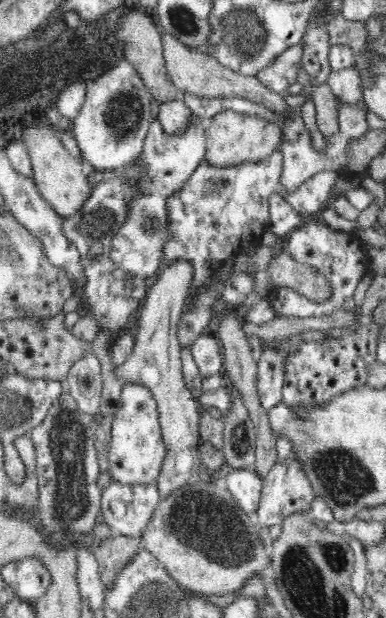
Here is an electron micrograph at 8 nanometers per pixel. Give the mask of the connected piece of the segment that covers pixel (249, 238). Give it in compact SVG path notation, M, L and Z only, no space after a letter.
M280 150L274 151L269 157L266 157L264 160L260 160L258 162L252 161L244 161L245 163L234 165L234 166L226 166L226 167L219 167L219 165L212 165L206 159L202 160L202 164L199 164L199 167L195 169L192 173L191 177L184 183L183 187L180 188L180 191L176 193L172 193L170 196L166 197L166 215L167 215L167 230L165 231L166 241L164 241L164 245L162 249L160 249L160 263L158 268L155 269L154 277L152 277L153 281L156 278L160 278L162 273L164 273L164 269L168 269L168 267L172 267L174 264L178 264L179 262L186 262L186 264L191 265L191 280L187 285L186 291L186 299L187 303L184 305L183 311L188 311L188 309L192 309L192 299L196 299L198 297L198 293L204 289L203 285L207 283L208 279L211 275L218 271L218 269L226 262L232 259L236 259L236 257L240 256L241 254L245 254L246 249L256 248L258 245L261 244L260 237L263 237L262 234L265 233L264 229L269 229L270 226L270 216L268 213L268 197L275 194L280 194L285 201L287 201L294 211L301 216L305 215L312 215L312 213L318 213L318 211L322 211L331 203L331 194L332 194L332 187L333 185L342 178L341 173L336 172L319 172L317 175L314 175L310 180L307 180L303 185L300 185L298 189L294 192L288 192L285 188L282 188L281 183L281 175L283 169L283 154Z

